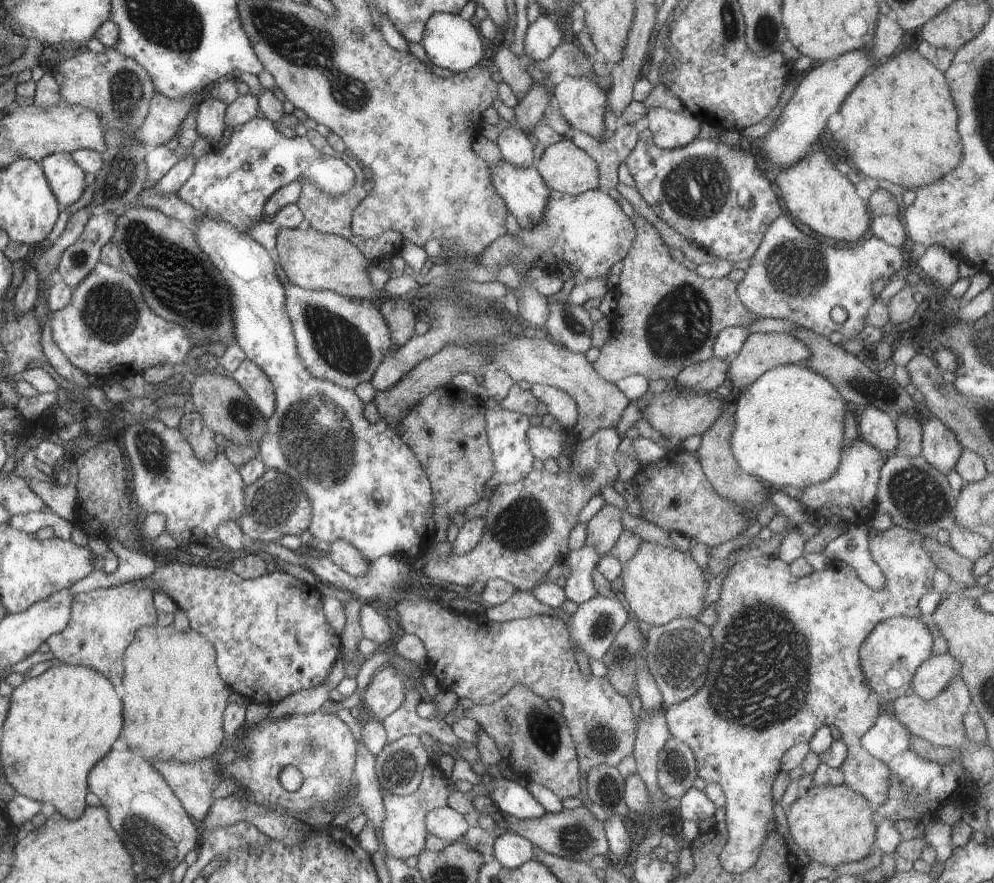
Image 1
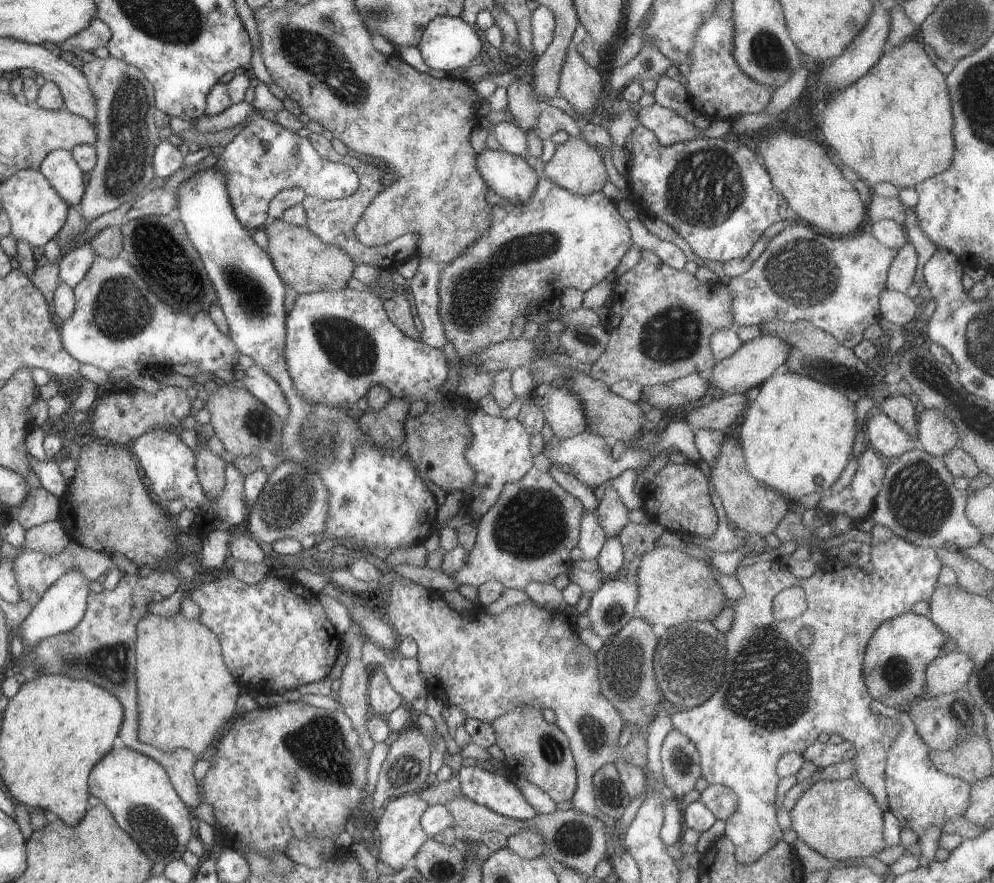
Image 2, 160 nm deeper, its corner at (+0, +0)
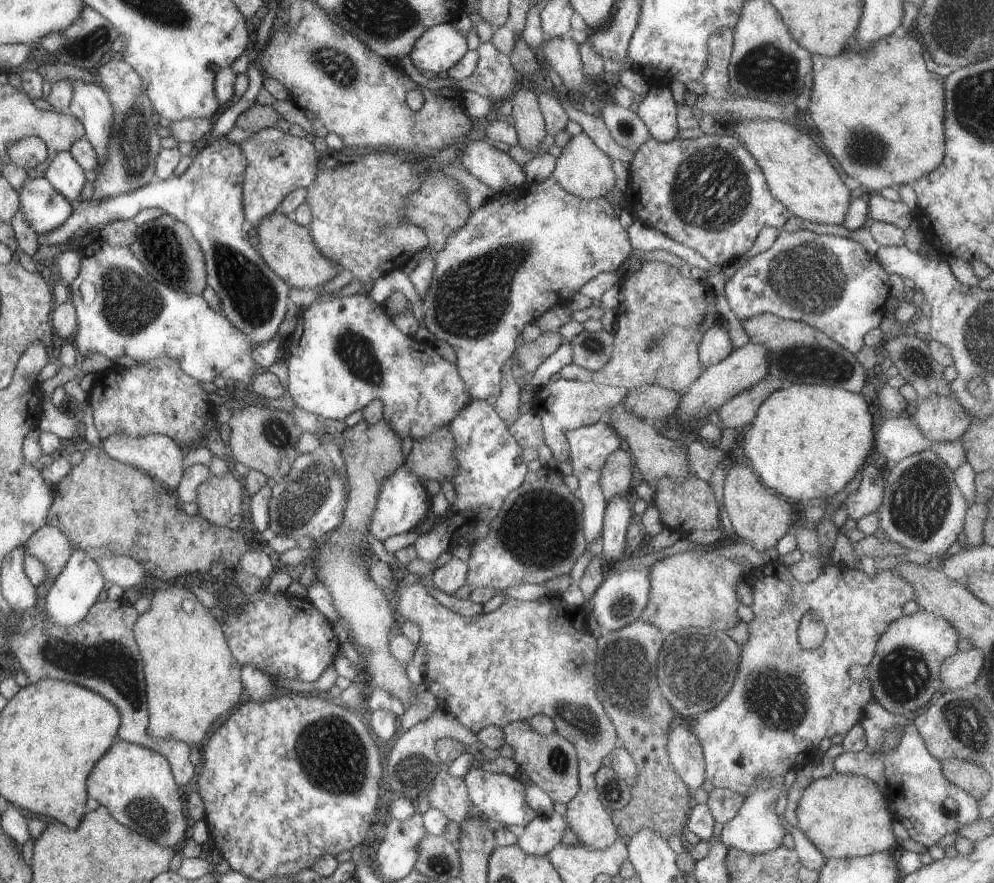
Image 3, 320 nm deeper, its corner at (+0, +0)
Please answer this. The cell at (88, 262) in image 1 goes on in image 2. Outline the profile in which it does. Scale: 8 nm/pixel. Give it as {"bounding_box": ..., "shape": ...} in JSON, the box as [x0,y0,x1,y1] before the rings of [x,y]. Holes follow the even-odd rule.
{"bounding_box":[57,242,95,288],"shape":[[[88,242],[66,252],[57,262],[61,282],[72,288],[76,286],[87,275],[95,256],[95,249]]]}

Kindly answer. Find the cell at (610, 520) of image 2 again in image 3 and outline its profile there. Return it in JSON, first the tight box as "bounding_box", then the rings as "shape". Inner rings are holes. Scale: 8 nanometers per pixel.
{"bounding_box":[599,446,634,501],"shape":[[[624,446],[608,455],[599,480],[603,495],[608,501],[633,492],[630,486],[633,466],[634,458]]]}

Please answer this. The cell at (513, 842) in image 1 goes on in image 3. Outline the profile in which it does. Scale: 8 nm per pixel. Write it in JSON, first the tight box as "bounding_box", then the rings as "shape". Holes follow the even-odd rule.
{"bounding_box":[517,811,568,856],"shape":[[[556,811],[550,816],[537,816],[525,826],[517,845],[526,854],[546,856],[558,843],[562,843],[566,828],[568,823],[565,816]]]}

